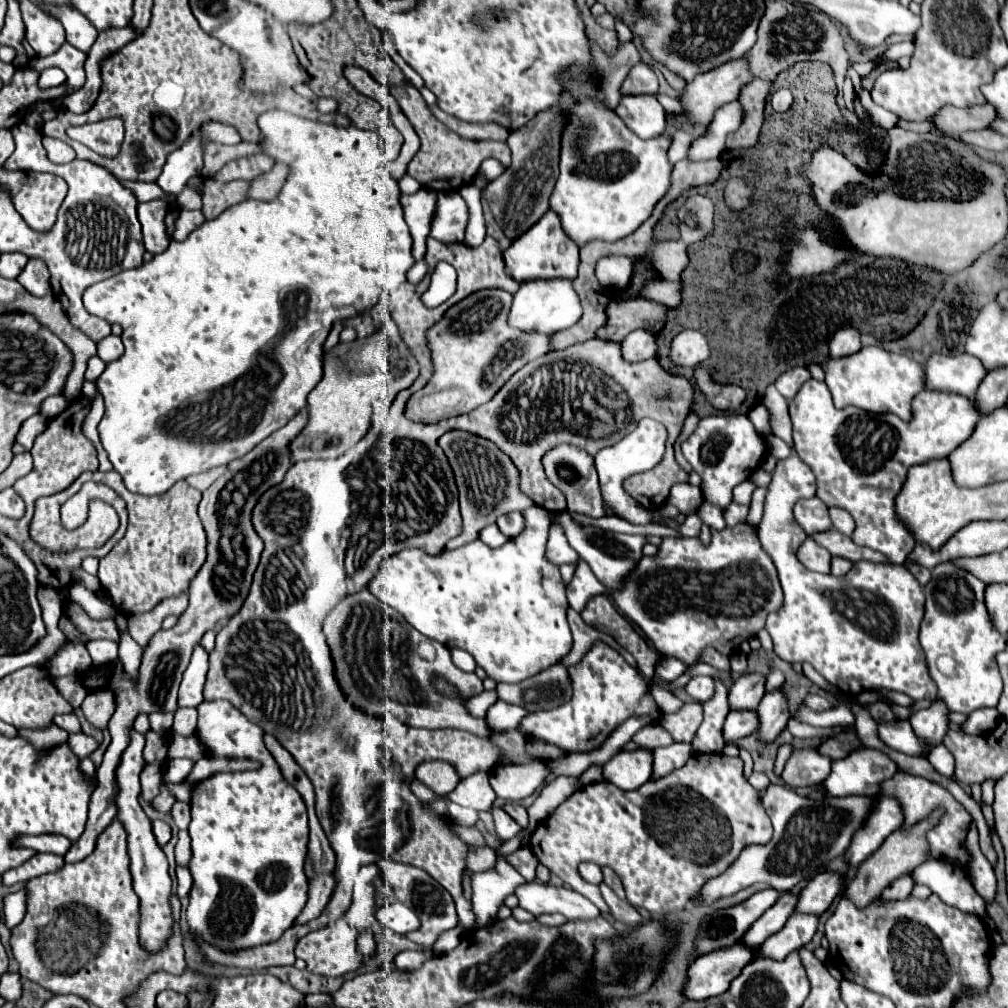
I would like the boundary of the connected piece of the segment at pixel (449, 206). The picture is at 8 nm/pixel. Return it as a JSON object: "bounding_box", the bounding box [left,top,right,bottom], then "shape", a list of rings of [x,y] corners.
{"bounding_box":[431,192,469,242],"shape":[[[439,192],[437,214],[431,224],[431,236],[439,242],[463,242],[469,222],[469,208],[459,192]]]}

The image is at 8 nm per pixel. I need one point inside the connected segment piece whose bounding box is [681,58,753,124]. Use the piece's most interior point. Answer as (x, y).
(709, 91)

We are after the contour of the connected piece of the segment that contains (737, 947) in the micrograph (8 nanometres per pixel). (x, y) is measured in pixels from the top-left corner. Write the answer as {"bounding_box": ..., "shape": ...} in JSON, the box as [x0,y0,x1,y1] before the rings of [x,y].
{"bounding_box":[685,942,755,1000],"shape":[[[735,942],[729,948],[709,952],[693,962],[687,974],[685,996],[691,1000],[707,1000],[727,992],[737,974],[755,958],[755,948]]]}

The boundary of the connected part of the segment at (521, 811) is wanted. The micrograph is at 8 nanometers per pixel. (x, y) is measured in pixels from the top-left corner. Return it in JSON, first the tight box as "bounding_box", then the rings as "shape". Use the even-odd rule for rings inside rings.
{"bounding_box":[503,804,529,828],"shape":[[[507,804],[507,806],[503,806],[503,810],[505,810],[521,828],[527,828],[529,816],[527,816],[527,810],[525,810],[521,804]]]}

